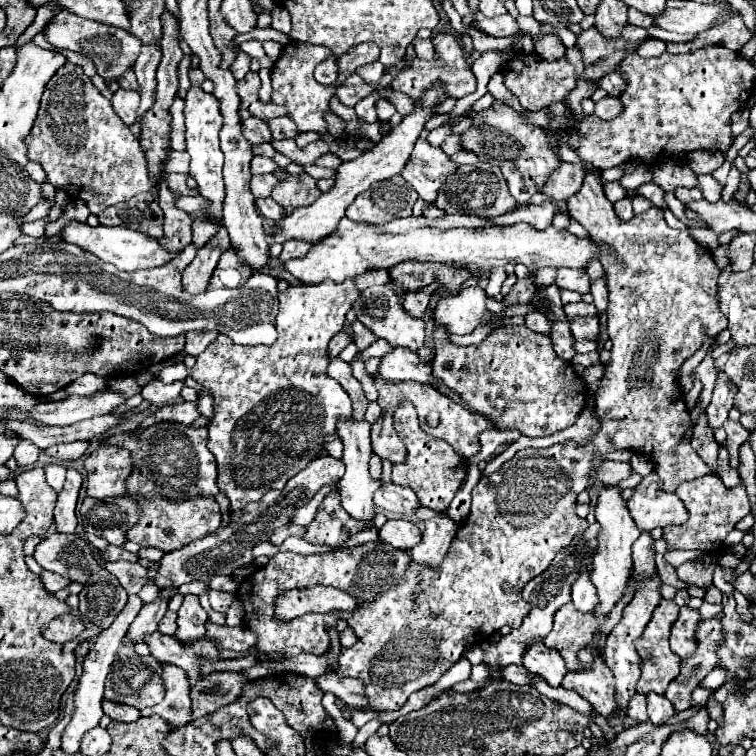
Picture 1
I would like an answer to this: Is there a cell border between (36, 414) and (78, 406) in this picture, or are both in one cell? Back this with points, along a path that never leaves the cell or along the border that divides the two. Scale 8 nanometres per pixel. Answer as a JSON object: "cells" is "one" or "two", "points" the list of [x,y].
{"cells":"one","points":[[48,417],[62,410]]}

